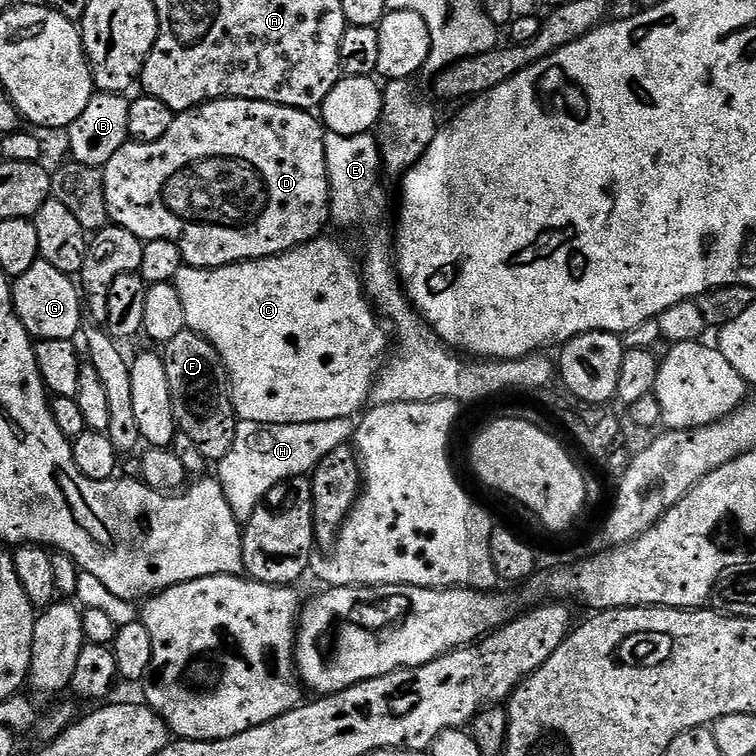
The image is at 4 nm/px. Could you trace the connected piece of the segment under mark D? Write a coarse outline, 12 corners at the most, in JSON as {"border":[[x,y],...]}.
{"border":[[210,100],[102,171],[189,268],[329,227],[311,111]]}

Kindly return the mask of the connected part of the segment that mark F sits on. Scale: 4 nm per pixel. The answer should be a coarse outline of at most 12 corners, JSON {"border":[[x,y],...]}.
{"border":[[206,337],[163,345],[177,429],[208,462],[234,446],[228,372]]}

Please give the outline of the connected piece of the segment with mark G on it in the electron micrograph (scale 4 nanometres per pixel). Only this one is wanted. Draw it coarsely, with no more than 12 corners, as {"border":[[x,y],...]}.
{"border":[[38,259],[12,304],[36,340],[75,341],[82,292]]}

